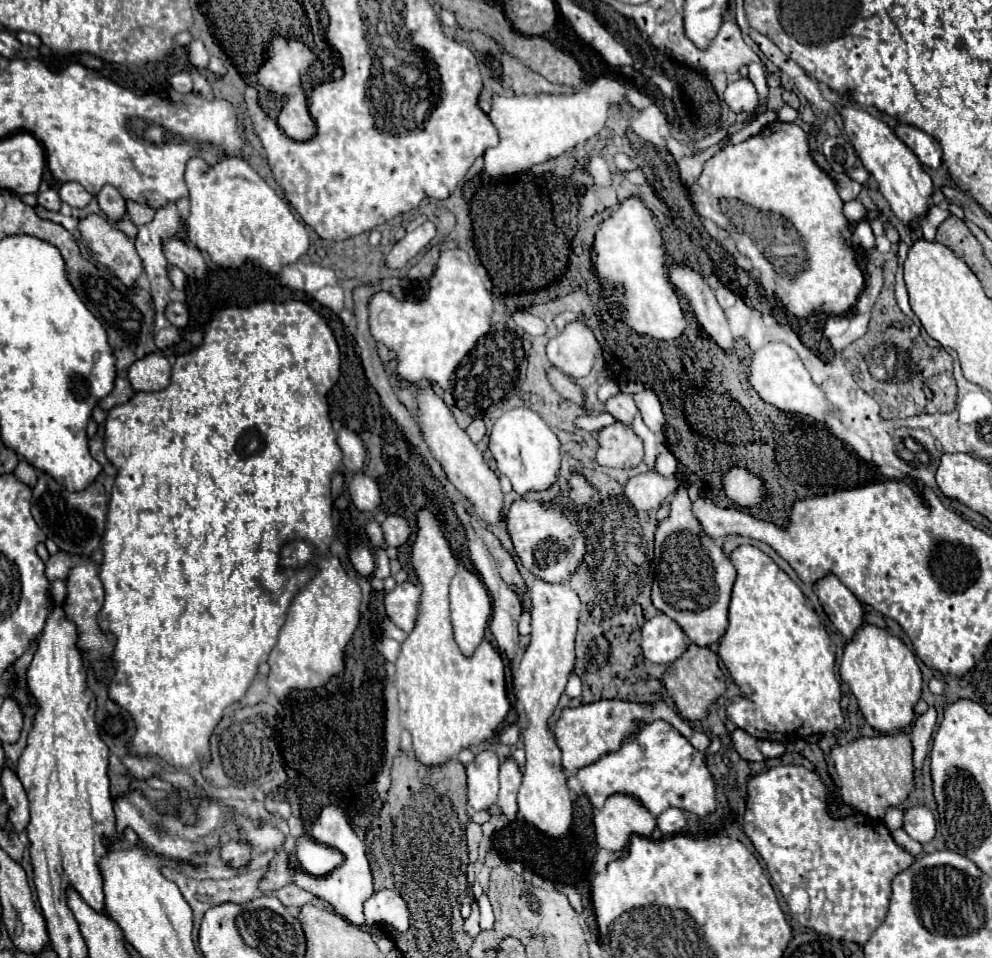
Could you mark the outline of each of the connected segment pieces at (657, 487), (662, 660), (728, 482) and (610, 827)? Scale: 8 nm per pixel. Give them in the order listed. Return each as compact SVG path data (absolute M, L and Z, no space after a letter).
M642 473L624 483L624 495L638 511L656 511L674 491L676 479L660 473Z
M664 613L646 621L642 627L642 653L652 663L668 665L688 647L684 631Z
M730 467L722 475L722 489L738 507L754 507L766 501L764 481L742 467Z
M612 795L594 815L598 847L620 851L628 847L632 835L650 837L656 827L656 817L646 811L634 797Z

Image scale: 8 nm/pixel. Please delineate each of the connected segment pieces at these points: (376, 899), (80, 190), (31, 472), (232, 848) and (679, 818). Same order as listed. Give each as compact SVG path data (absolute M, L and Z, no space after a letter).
M380 889L368 901L364 901L364 917L368 927L378 927L380 923L392 925L396 931L408 931L410 913L398 891Z
M76 181L62 183L58 193L60 193L60 199L64 203L68 203L70 207L86 207L88 201L92 199L92 195L80 183L76 183Z
M20 459L18 467L14 469L14 475L16 475L22 483L26 483L26 485L30 485L30 487L36 485L36 469L34 469L28 461L24 461L24 459Z
M230 839L230 841L222 843L222 847L220 847L220 857L222 857L222 861L228 863L228 865L232 865L232 867L242 867L242 865L246 865L248 855L250 855L250 847L244 845L244 843L238 841L238 839Z
M670 807L666 809L664 813L658 815L658 829L662 831L664 837L670 837L670 835L676 835L680 833L682 829L686 827L686 817L680 809L676 807Z

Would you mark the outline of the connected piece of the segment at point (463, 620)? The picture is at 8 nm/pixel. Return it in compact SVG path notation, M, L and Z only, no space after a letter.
M458 565L458 571L456 571L452 585L450 585L450 611L452 611L452 625L454 625L456 643L460 645L464 655L470 655L480 645L480 641L484 637L488 619L492 615L492 603L490 603L488 591L486 591L484 583L480 581L480 577L474 571L466 569L464 565Z

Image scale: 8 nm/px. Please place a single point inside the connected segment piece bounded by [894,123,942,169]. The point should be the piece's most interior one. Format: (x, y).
(927, 149)

